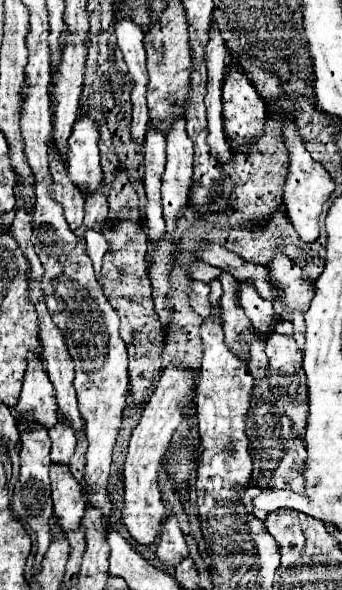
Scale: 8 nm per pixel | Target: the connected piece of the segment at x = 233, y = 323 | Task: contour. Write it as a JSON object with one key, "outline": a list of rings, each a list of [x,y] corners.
{"outline":[[[222,273],[220,283],[224,287],[224,295],[220,299],[222,305],[222,317],[224,317],[224,335],[226,335],[226,345],[230,347],[230,351],[242,359],[244,363],[250,363],[250,349],[248,345],[244,345],[240,341],[240,335],[248,329],[252,329],[250,319],[246,317],[246,313],[242,311],[242,307],[238,305],[238,297],[234,291],[234,277],[228,273]]]}

